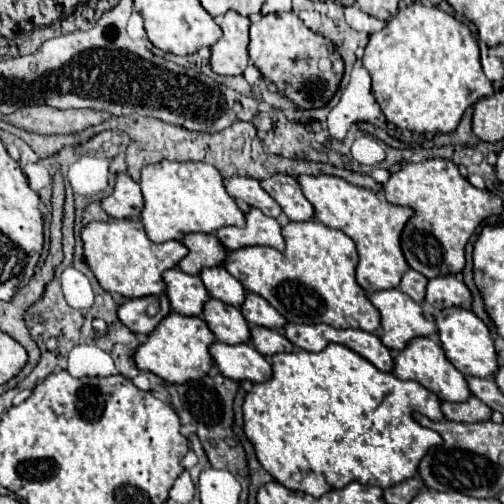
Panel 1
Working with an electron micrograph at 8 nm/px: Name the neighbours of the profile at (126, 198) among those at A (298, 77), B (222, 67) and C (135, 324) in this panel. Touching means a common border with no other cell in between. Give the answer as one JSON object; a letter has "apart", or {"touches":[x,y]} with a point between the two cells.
{"A":"apart","B":"apart","C":"apart"}

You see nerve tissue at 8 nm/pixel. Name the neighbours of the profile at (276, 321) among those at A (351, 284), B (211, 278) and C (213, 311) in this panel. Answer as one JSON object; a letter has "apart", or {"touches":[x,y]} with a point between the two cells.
{"A":{"touches":[268,303]},"B":{"touches":[243,299]},"C":{"touches":[243,317]}}

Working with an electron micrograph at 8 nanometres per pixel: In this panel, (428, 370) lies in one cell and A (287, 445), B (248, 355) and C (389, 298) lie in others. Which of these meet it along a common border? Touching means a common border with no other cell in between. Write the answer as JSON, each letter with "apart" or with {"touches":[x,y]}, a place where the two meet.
{"A":{"touches":[418,383]},"B":"apart","C":{"touches":[411,339]}}

